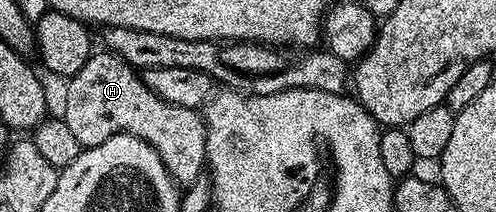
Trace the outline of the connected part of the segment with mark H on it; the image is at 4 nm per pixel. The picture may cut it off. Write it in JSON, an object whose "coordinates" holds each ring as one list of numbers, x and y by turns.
{"coordinates":[[108,49,94,50,89,56,87,65,83,65,83,69,79,69,79,73,68,76,66,83,69,84,65,87,63,118,65,124,71,128,75,141,79,141,81,148,103,145,103,141,107,141,112,135,139,137,143,141,147,141,147,145,151,145,151,149,155,149,155,153,159,153,167,173,171,173,171,177,181,189,189,188,195,179,206,170,207,133,202,112,200,110,192,111,179,105,171,105,167,101,163,101,163,97,151,93,151,89,147,89,147,85,141,80,137,68,127,61,123,61,112,51]]}

